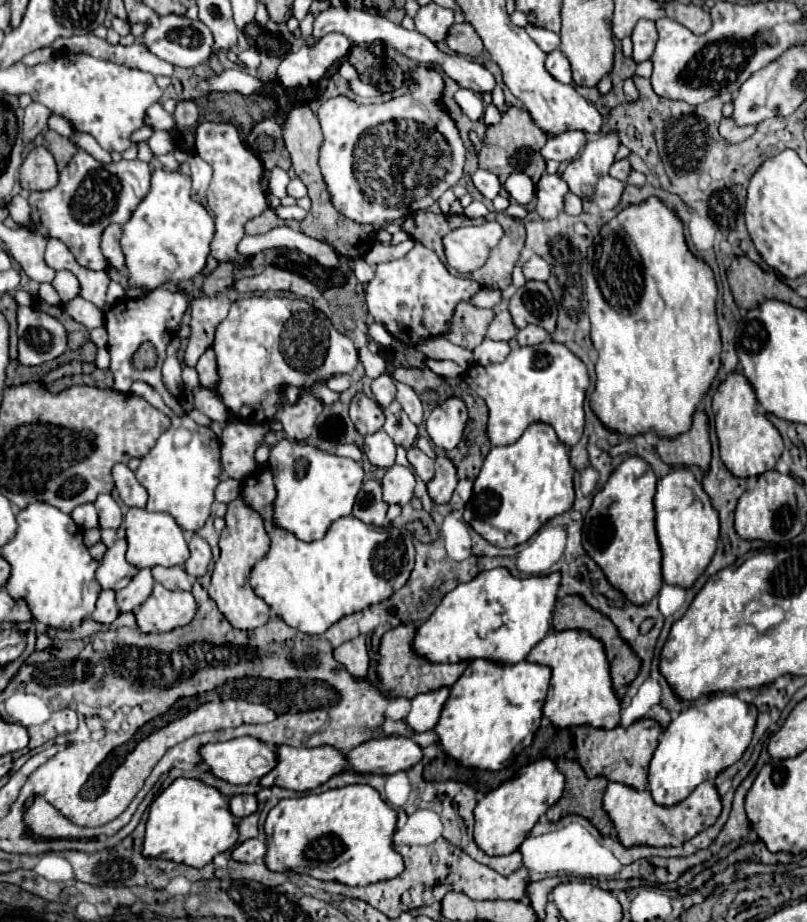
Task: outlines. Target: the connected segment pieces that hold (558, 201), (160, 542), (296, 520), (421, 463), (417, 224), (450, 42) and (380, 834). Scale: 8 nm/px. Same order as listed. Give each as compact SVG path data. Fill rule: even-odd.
M544 175L536 185L536 211L542 219L556 219L564 207L564 193L568 193L568 185L560 179L560 175Z
M132 507L126 517L126 541L128 541L128 551L126 551L126 559L128 563L140 567L156 567L156 565L164 565L164 567L172 567L172 565L184 565L184 561L190 557L188 545L186 545L186 537L184 531L180 529L180 525L174 521L172 515L168 513L154 513L148 509L138 509Z
M282 439L270 449L270 471L276 477L278 491L274 521L302 541L322 539L336 519L350 515L364 479L364 469L354 459L338 457L296 439Z
M410 447L408 449L408 461L414 467L414 473L422 479L422 481L430 481L434 477L434 461L422 453L418 447Z
M420 211L420 213L414 213L410 217L406 217L402 221L402 231L406 231L408 235L416 237L422 245L426 245L428 249L436 251L438 257L442 259L442 263L448 267L448 271L454 275L456 271L446 263L444 259L444 251L442 251L442 241L440 237L444 233L448 233L450 229L450 223L448 223L448 217L444 213L430 213L430 211Z
M454 23L454 25L448 29L446 45L448 45L454 53L470 55L470 57L480 55L482 49L484 49L484 45L482 45L478 33L472 29L470 23Z
M364 783L282 799L264 823L268 839L264 861L268 869L278 873L294 871L344 885L368 885L394 879L404 871L404 859L394 851L392 843L396 821L396 811L374 787Z

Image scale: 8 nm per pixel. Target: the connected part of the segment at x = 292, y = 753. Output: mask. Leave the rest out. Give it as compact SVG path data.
M280 745L278 753L280 753L280 765L276 765L276 769L272 769L272 773L262 777L262 781L260 781L262 787L278 785L278 787L286 787L292 791L310 791L310 789L316 789L318 785L326 783L330 777L342 773L348 765L346 755L332 745L320 745L320 747Z

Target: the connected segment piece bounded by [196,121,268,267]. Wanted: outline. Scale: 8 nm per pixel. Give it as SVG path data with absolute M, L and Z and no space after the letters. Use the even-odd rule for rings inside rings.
M200 123L196 129L196 153L214 169L214 177L206 193L208 209L214 213L216 223L210 253L218 261L236 261L240 267L244 267L248 259L236 253L236 245L244 237L244 223L268 209L266 195L260 187L264 167L260 165L260 159L244 145L236 127L228 123Z

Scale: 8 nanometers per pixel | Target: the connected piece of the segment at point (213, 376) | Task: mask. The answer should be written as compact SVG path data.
M208 349L198 365L196 365L196 371L200 375L200 385L202 387L208 387L208 389L214 389L218 387L218 381L220 381L220 375L218 375L218 365L216 365L216 353L212 349Z

